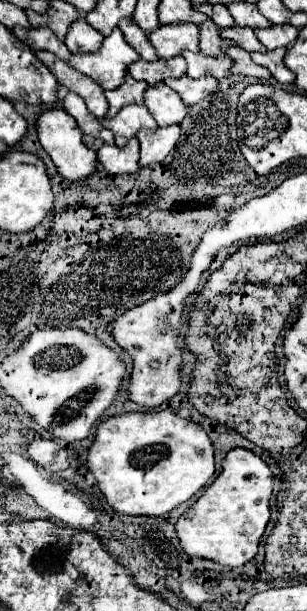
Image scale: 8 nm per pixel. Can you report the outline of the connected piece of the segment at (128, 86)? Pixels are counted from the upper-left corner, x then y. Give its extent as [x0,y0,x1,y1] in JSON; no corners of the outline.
[106,75,148,117]

